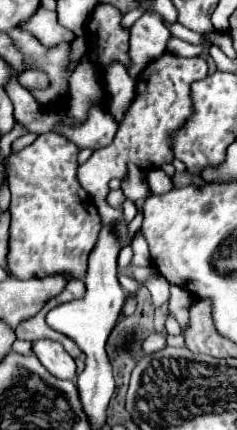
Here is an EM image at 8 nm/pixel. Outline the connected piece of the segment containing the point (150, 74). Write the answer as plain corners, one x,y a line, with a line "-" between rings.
162,53
158,59
148,63
148,67
136,79
136,97
128,107
124,119
118,125
118,133
108,147
96,149
92,157
78,167
78,183
86,193
92,195
102,223
114,223
116,233
122,245
128,245
128,229
122,217
122,211
104,205
104,195
108,193
110,179
124,179
128,171
128,163
134,163
142,171
158,169
164,163
172,163
172,151
168,135
182,127
182,123
190,115
190,85
198,79
204,79
208,73
206,61
200,57
184,59
172,53

